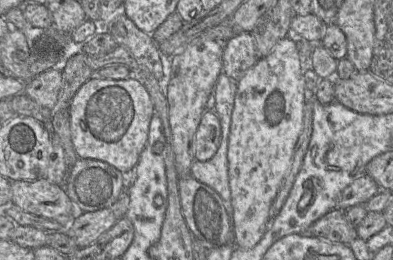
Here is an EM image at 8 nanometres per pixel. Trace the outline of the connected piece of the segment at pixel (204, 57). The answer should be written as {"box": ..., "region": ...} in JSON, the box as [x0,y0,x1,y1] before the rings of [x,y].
{"box":[163,33,226,178],"region":[[[201,33],[172,57],[170,80],[166,86],[163,86],[163,95],[168,103],[172,147],[180,178],[189,174],[195,159],[194,139],[202,114],[206,110],[214,109],[213,90],[220,73],[223,72],[224,44],[226,43],[209,39]]]}

